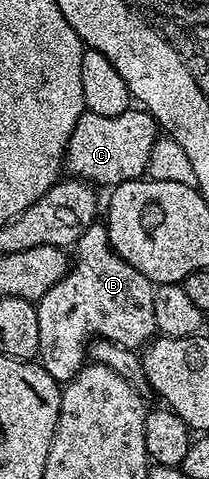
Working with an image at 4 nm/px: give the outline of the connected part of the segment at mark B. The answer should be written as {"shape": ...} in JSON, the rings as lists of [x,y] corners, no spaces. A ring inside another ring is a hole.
{"shape":[[[103,221],[93,222],[86,232],[74,243],[74,251],[70,258],[70,265],[66,276],[46,292],[36,303],[38,312],[38,365],[58,383],[70,381],[80,371],[80,367],[86,362],[86,347],[91,339],[105,338],[114,344],[120,344],[130,350],[143,348],[152,341],[157,333],[154,324],[154,292],[156,286],[138,272],[122,256],[118,256],[113,250],[108,239],[108,228]]]}

